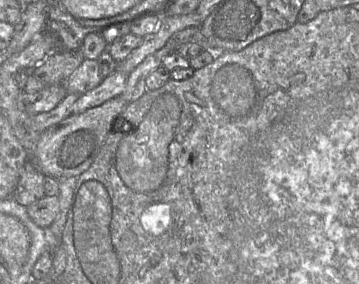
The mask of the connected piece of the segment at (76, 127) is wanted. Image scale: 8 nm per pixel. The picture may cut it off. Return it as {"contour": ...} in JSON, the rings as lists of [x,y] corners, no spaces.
{"contour":[[[117,96],[82,113],[71,114],[47,128],[41,133],[37,143],[33,165],[45,176],[55,179],[78,177],[90,167],[104,143],[114,119],[126,109],[128,104],[121,96]]]}

